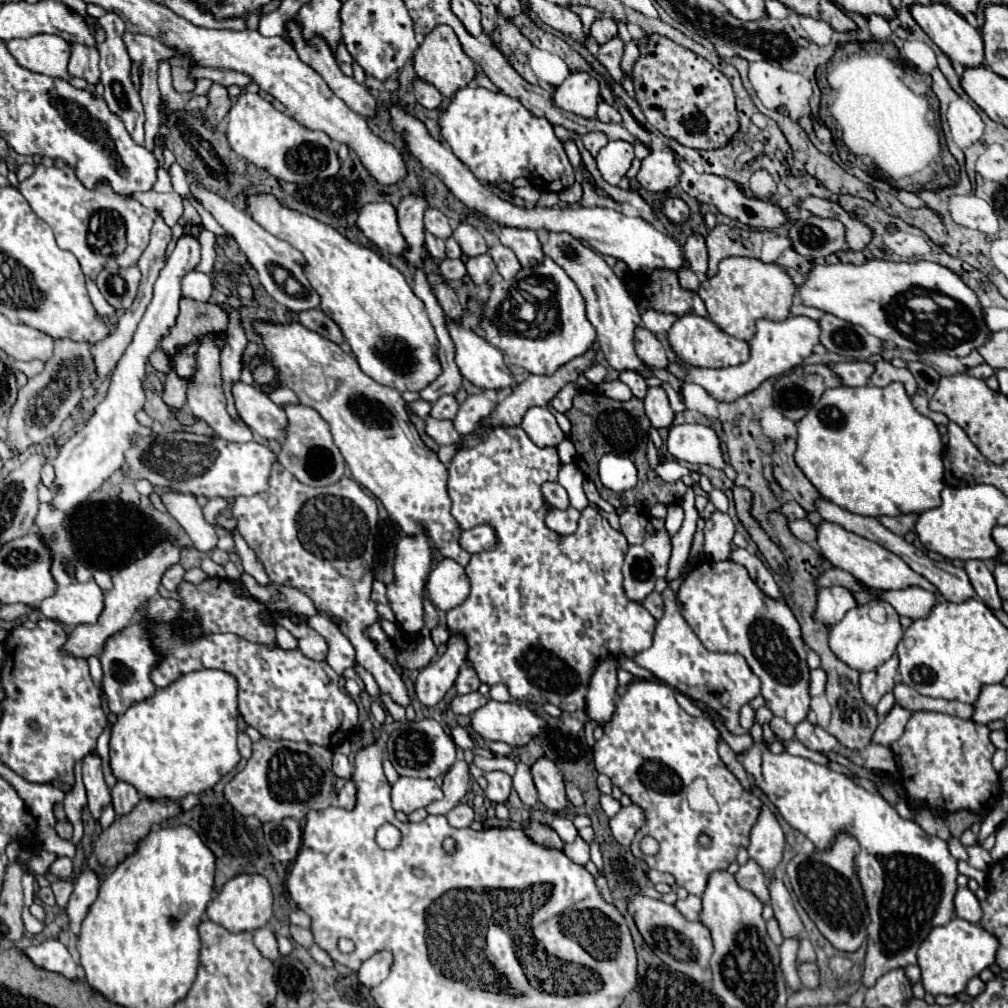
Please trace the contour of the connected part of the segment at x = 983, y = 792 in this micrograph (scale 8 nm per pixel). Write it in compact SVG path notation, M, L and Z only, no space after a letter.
M916 711L906 723L904 735L890 745L902 765L902 785L910 801L924 803L936 811L972 811L988 815L1000 799L1002 787L996 769L992 767L992 755L996 747L988 739L990 729L974 721L950 717L946 713Z

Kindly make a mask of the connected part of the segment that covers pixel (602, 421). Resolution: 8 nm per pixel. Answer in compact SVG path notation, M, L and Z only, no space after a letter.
M578 393L578 397L574 397L574 407L566 413L566 417L572 421L572 425L576 423L576 427L572 429L572 443L576 447L576 467L590 479L596 483L602 499L606 499L608 503L612 503L614 507L626 507L626 503L618 501L618 493L606 489L600 485L600 479L598 479L598 461L602 455L606 453L616 453L616 455L624 455L624 457L630 457L630 461L634 465L638 465L638 487L636 487L636 495L638 499L642 499L644 503L650 501L654 497L654 493L664 487L668 489L668 493L672 493L676 499L680 499L686 491L684 483L678 481L674 485L666 485L658 473L650 467L648 463L648 457L646 457L646 437L642 439L642 433L646 433L640 423L638 423L638 417L636 415L644 415L642 411L642 399L636 399L632 397L630 401L612 401L610 397L606 395L598 395L598 393Z

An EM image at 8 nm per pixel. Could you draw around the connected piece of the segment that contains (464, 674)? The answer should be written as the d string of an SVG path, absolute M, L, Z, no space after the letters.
M464 665L464 667L460 669L458 679L456 679L456 691L458 691L460 695L464 695L464 693L478 691L478 687L480 687L480 679L478 679L478 675L474 673L474 669L470 669L470 667Z

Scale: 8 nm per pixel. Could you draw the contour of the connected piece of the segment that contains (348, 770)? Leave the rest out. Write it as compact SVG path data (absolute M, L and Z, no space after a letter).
M334 753L334 775L340 777L340 779L352 777L352 763L342 753Z

